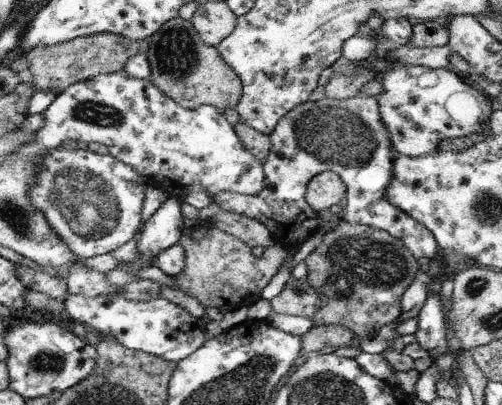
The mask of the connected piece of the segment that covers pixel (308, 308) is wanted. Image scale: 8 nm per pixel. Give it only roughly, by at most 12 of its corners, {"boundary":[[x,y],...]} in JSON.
{"boundary":[[291,276],[270,302],[275,313],[312,318],[320,306],[308,279]]}

